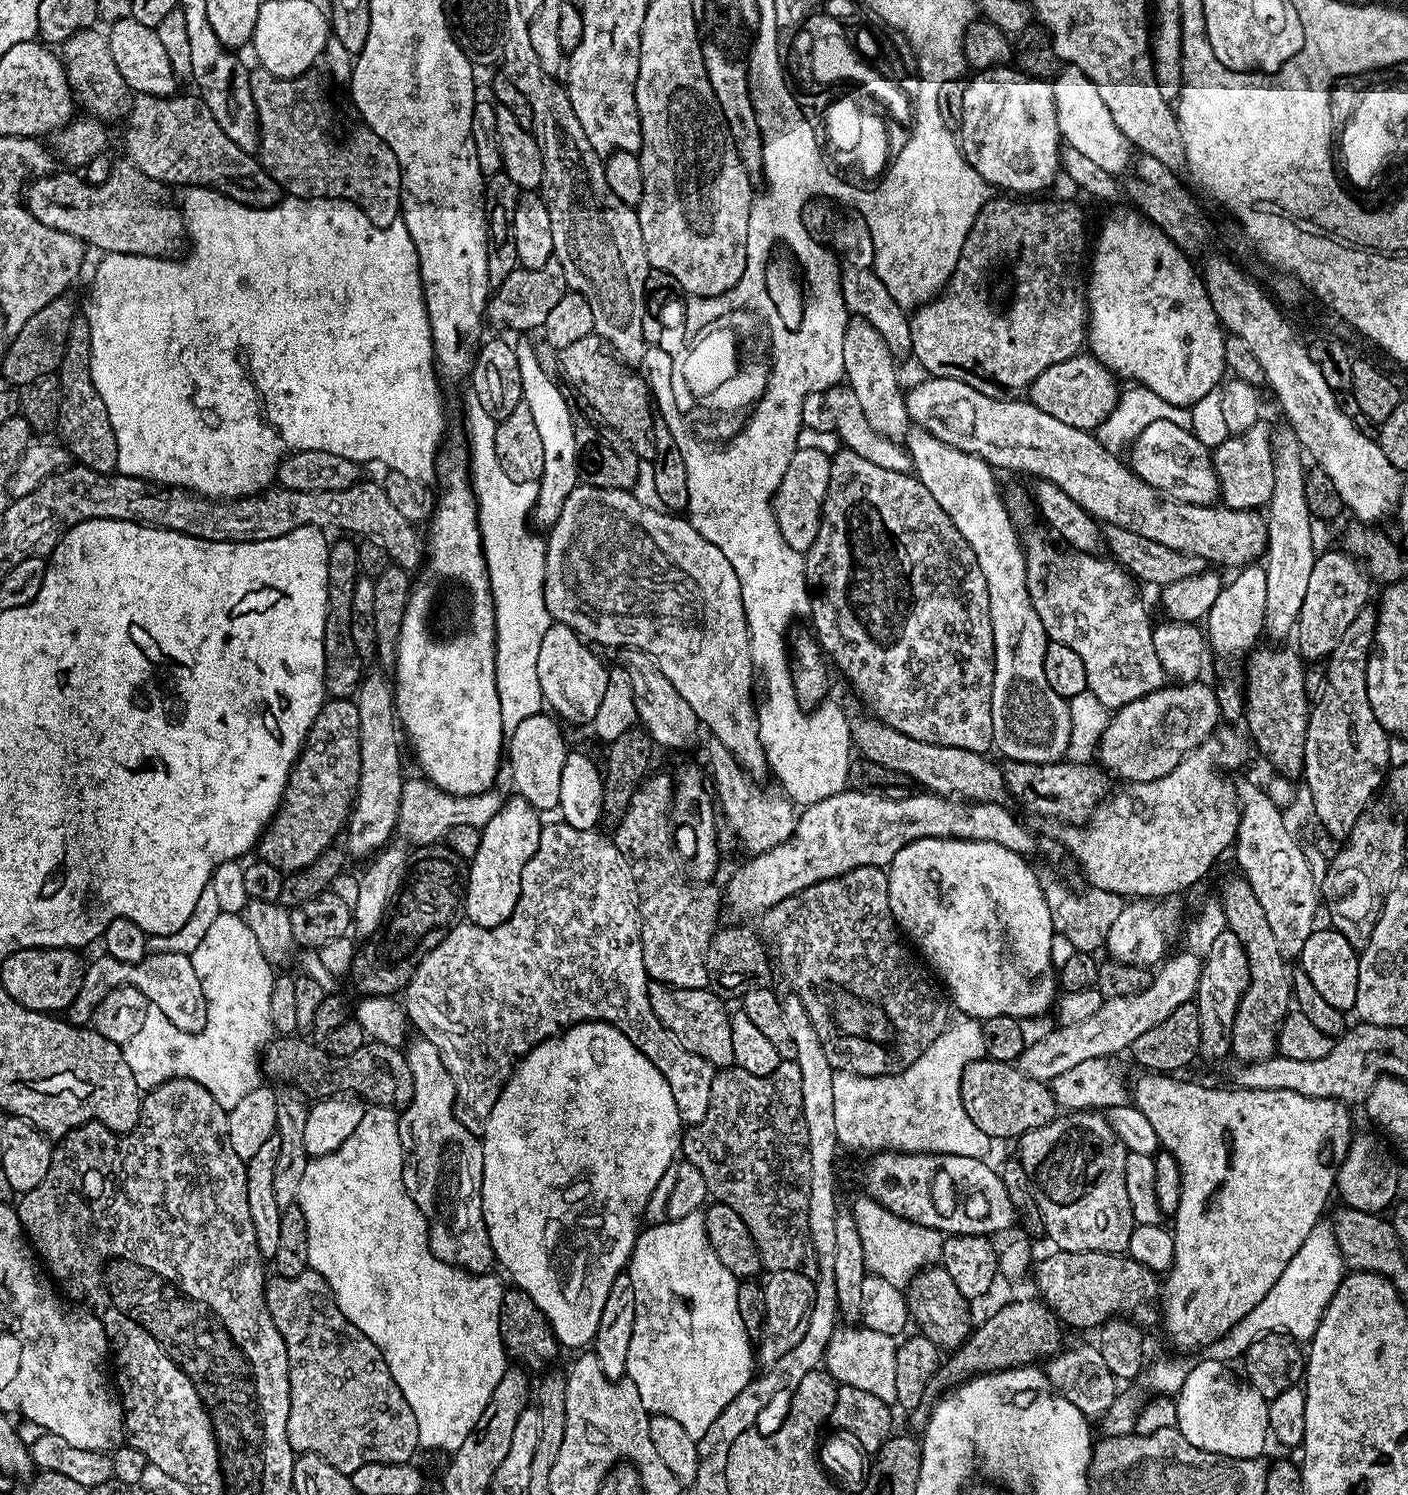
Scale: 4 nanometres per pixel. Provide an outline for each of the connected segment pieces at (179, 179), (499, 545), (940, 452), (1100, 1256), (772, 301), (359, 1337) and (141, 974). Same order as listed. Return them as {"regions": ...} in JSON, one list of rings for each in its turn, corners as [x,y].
{"regions":[[[[182,95],[135,97],[128,116],[128,129],[124,132],[124,148],[131,164],[165,186],[184,184],[215,188],[248,208],[269,208],[280,203],[281,186],[261,169],[259,159],[242,150],[224,133],[199,95]]],[[[474,398],[468,404],[468,444],[470,449],[470,479],[472,491],[476,497],[480,537],[484,543],[484,557],[488,563],[488,581],[492,587],[492,601],[496,604],[496,685],[498,686],[498,702],[502,710],[502,722],[505,729],[512,729],[522,722],[522,718],[530,718],[545,707],[542,686],[538,682],[538,650],[542,646],[542,638],[546,638],[546,630],[554,621],[544,601],[544,554],[546,544],[543,539],[528,533],[528,516],[533,515],[538,490],[537,482],[514,482],[504,473],[498,462],[498,454],[494,450],[494,434],[497,421],[482,410],[482,406]]],[[[909,427],[906,433],[906,447],[912,458],[914,475],[920,479],[922,486],[934,494],[934,502],[950,514],[950,522],[958,526],[958,534],[970,542],[982,570],[982,578],[986,578],[986,586],[990,590],[990,622],[994,634],[994,672],[992,698],[992,743],[995,751],[1000,751],[1009,761],[1017,760],[1020,763],[1052,764],[1063,761],[1069,755],[1070,745],[1073,743],[1074,717],[1069,701],[1060,696],[1046,682],[1044,659],[1050,643],[1038,614],[1030,602],[1027,593],[1026,572],[1027,564],[1024,561],[1024,552],[1021,539],[1016,536],[1013,517],[1010,515],[1005,497],[1000,497],[996,489],[994,469],[991,464],[971,456],[968,452],[958,450],[927,432],[925,428]]],[[[1059,1250],[1053,1251],[1053,1256],[1048,1256],[1044,1261],[1037,1263],[1034,1268],[1034,1276],[1036,1272],[1036,1288],[1040,1293],[1038,1293],[1039,1299],[1043,1303],[1047,1304],[1053,1312],[1056,1313],[1056,1317],[1060,1319],[1061,1325],[1067,1326],[1069,1329],[1072,1328],[1092,1328],[1092,1330],[1099,1329],[1101,1324],[1111,1320],[1113,1318],[1131,1318],[1135,1323],[1141,1326],[1147,1326],[1147,1324],[1152,1324],[1161,1319],[1162,1312],[1158,1307],[1158,1301],[1162,1296],[1162,1284],[1158,1279],[1157,1273],[1148,1271],[1138,1262],[1134,1262],[1127,1255],[1117,1254],[1115,1252],[1062,1252]]],[[[760,252],[760,256],[764,256],[764,264],[760,264],[760,268],[744,269],[742,278],[735,285],[744,288],[744,296],[756,296],[758,307],[768,316],[768,332],[773,338],[774,347],[778,350],[776,356],[778,372],[770,376],[772,388],[766,395],[766,398],[770,398],[770,402],[774,402],[776,406],[774,410],[776,416],[772,418],[772,422],[768,422],[772,426],[766,428],[764,426],[766,418],[756,418],[748,427],[748,432],[744,432],[744,435],[722,450],[710,450],[698,442],[692,442],[692,438],[685,432],[681,435],[674,433],[674,442],[678,442],[682,462],[686,462],[687,519],[692,521],[694,530],[698,530],[698,534],[702,534],[706,542],[714,542],[714,546],[718,546],[718,550],[726,554],[730,566],[734,566],[734,574],[738,574],[748,623],[748,638],[752,642],[752,667],[758,673],[759,679],[760,676],[764,679],[764,701],[762,699],[759,701],[758,719],[760,740],[764,743],[768,768],[780,779],[779,787],[793,805],[807,806],[821,802],[822,799],[830,798],[832,795],[838,795],[849,787],[848,759],[851,758],[852,752],[854,756],[854,741],[852,726],[846,716],[838,717],[836,724],[819,724],[796,699],[790,652],[786,644],[784,648],[784,635],[788,632],[788,623],[795,616],[800,616],[803,612],[805,615],[809,611],[810,589],[808,580],[804,577],[805,553],[791,549],[779,532],[773,508],[773,496],[779,490],[786,468],[790,465],[790,458],[797,450],[798,434],[804,427],[802,402],[810,394],[815,392],[823,394],[845,379],[842,356],[843,335],[846,334],[850,313],[847,304],[844,303],[842,282],[820,282],[818,288],[814,288],[814,298],[810,300],[806,298],[806,308],[802,312],[804,316],[800,318],[796,314],[796,308],[800,308],[800,294],[796,286],[788,282],[788,266],[780,264],[776,268],[774,266],[768,268],[766,252]]],[[[311,1270],[294,1278],[273,1275],[264,1285],[264,1301],[288,1351],[290,1414],[286,1430],[293,1453],[313,1452],[330,1462],[330,1466],[349,1474],[358,1466],[366,1466],[366,1462],[409,1463],[420,1448],[414,1410],[402,1398],[402,1390],[398,1390],[398,1382],[394,1382],[380,1348],[338,1310],[327,1282]]],[[[150,952],[145,959],[135,964],[120,963],[107,954],[100,954],[90,966],[83,971],[79,992],[66,1010],[69,1023],[77,1026],[87,1025],[95,1015],[96,1007],[104,1000],[106,994],[118,987],[130,985],[144,991],[151,1005],[156,1005],[166,1014],[166,1017],[177,1030],[183,1029],[184,1024],[184,978],[191,979],[195,972],[191,966],[191,955],[184,952]]]]}

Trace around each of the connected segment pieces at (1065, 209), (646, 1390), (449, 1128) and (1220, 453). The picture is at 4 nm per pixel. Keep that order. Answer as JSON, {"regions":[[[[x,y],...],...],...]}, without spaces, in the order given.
{"regions":[[[[996,198],[989,199],[988,203],[982,206],[982,210],[976,216],[976,224],[982,226],[982,224],[992,224],[992,228],[988,228],[984,232],[984,236],[979,234],[971,235],[966,238],[966,242],[962,246],[960,251],[960,257],[956,263],[956,269],[952,272],[952,277],[944,285],[939,296],[928,301],[927,304],[920,305],[915,309],[910,316],[910,338],[912,339],[911,355],[916,356],[916,360],[925,368],[929,377],[941,376],[942,378],[954,378],[958,382],[966,382],[970,386],[974,386],[978,389],[984,390],[1000,390],[996,388],[1005,388],[1005,393],[1008,394],[1020,394],[1025,390],[1032,387],[1034,378],[1038,378],[1038,374],[1042,374],[1042,370],[1046,370],[1050,366],[1054,366],[1058,362],[1066,362],[1066,358],[1077,355],[1085,347],[1086,337],[1088,334],[1088,297],[1086,295],[1086,253],[1090,248],[1090,232],[1084,229],[1084,212],[1076,204],[1071,204],[1068,200],[1040,200],[1044,198],[1008,198],[1012,200],[996,200]]],[[[703,1211],[686,1214],[686,1218],[667,1219],[664,1224],[653,1224],[647,1230],[641,1231],[630,1261],[630,1275],[634,1282],[634,1334],[630,1338],[630,1350],[626,1354],[626,1376],[638,1386],[638,1394],[642,1398],[642,1406],[650,1414],[669,1416],[674,1422],[682,1425],[682,1430],[690,1434],[690,1438],[700,1440],[706,1430],[710,1430],[710,1422],[738,1398],[738,1394],[754,1378],[754,1344],[747,1331],[744,1330],[741,1315],[736,1312],[736,1288],[738,1277],[730,1274],[722,1262],[718,1262],[718,1254],[714,1254],[714,1246],[710,1246],[710,1238],[706,1234]]],[[[422,1038],[407,1045],[405,1056],[414,1078],[414,1094],[399,1117],[404,1185],[418,1210],[428,1219],[428,1245],[442,1262],[473,1274],[484,1274],[493,1267],[490,1234],[482,1214],[482,1140],[474,1136],[456,1113],[457,1081],[446,1068],[437,1046]]],[[[1261,418],[1250,430],[1225,437],[1213,451],[1212,464],[1220,480],[1220,498],[1227,508],[1256,510],[1271,501],[1274,490],[1271,427],[1265,422]]]]}

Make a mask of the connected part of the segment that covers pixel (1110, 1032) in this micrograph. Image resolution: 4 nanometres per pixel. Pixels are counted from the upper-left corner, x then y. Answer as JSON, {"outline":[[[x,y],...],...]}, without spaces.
{"outline":[[[1184,950],[1181,956],[1173,960],[1163,961],[1160,973],[1151,977],[1150,983],[1133,994],[1133,996],[1113,996],[1105,999],[1096,1014],[1077,1025],[1065,1024],[1057,1026],[1053,1032],[1045,1034],[1025,1047],[1020,1055],[1018,1067],[1022,1074],[1035,1080],[1050,1082],[1058,1074],[1066,1074],[1066,1070],[1079,1066],[1090,1058],[1112,1058],[1115,1052],[1131,1049],[1138,1034],[1146,1034],[1150,1026],[1158,1026],[1162,1018],[1170,1018],[1178,1006],[1189,1003],[1196,995],[1196,984],[1200,981],[1202,967],[1201,957]]]}

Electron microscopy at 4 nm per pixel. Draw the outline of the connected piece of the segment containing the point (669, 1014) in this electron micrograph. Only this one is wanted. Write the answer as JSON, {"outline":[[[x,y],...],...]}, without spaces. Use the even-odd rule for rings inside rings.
{"outline":[[[649,983],[650,1006],[654,1014],[666,1028],[691,1054],[710,1062],[716,1070],[733,1067],[734,1042],[730,1038],[732,1018],[729,1009],[724,1009],[725,1001],[707,987],[672,988],[668,984]]]}

